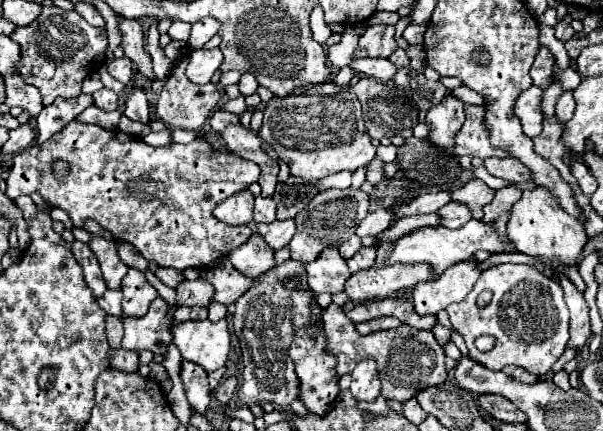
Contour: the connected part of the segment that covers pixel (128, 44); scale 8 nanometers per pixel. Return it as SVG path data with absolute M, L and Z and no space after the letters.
M117 16L119 20L119 32L121 32L121 48L125 52L125 56L129 60L135 62L135 66L147 76L147 78L155 78L153 76L153 66L151 66L151 56L145 52L145 34L143 34L143 26L139 20L131 20L131 18L123 18Z

